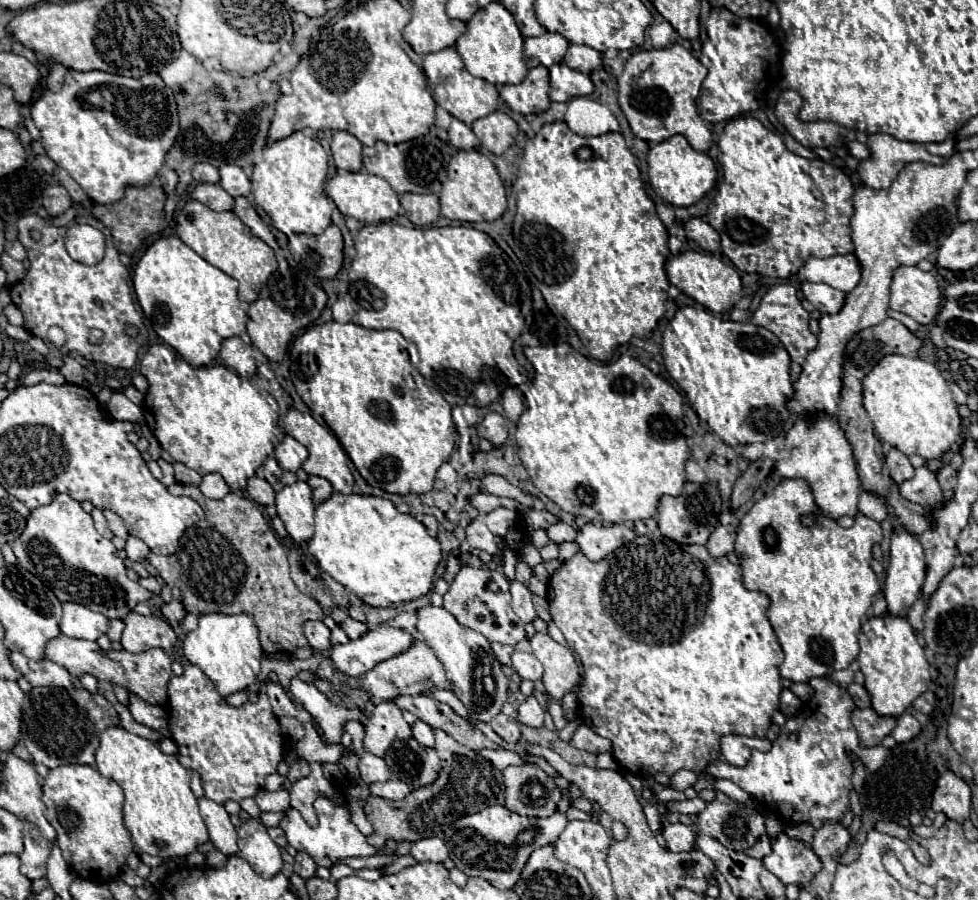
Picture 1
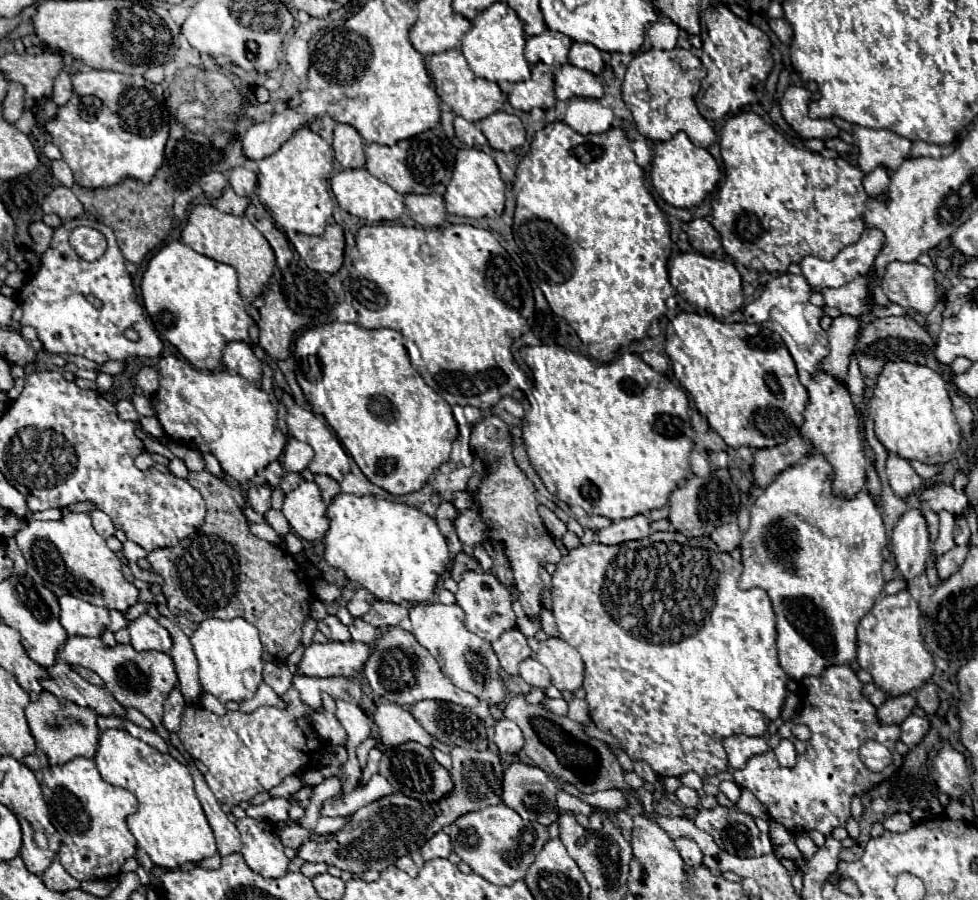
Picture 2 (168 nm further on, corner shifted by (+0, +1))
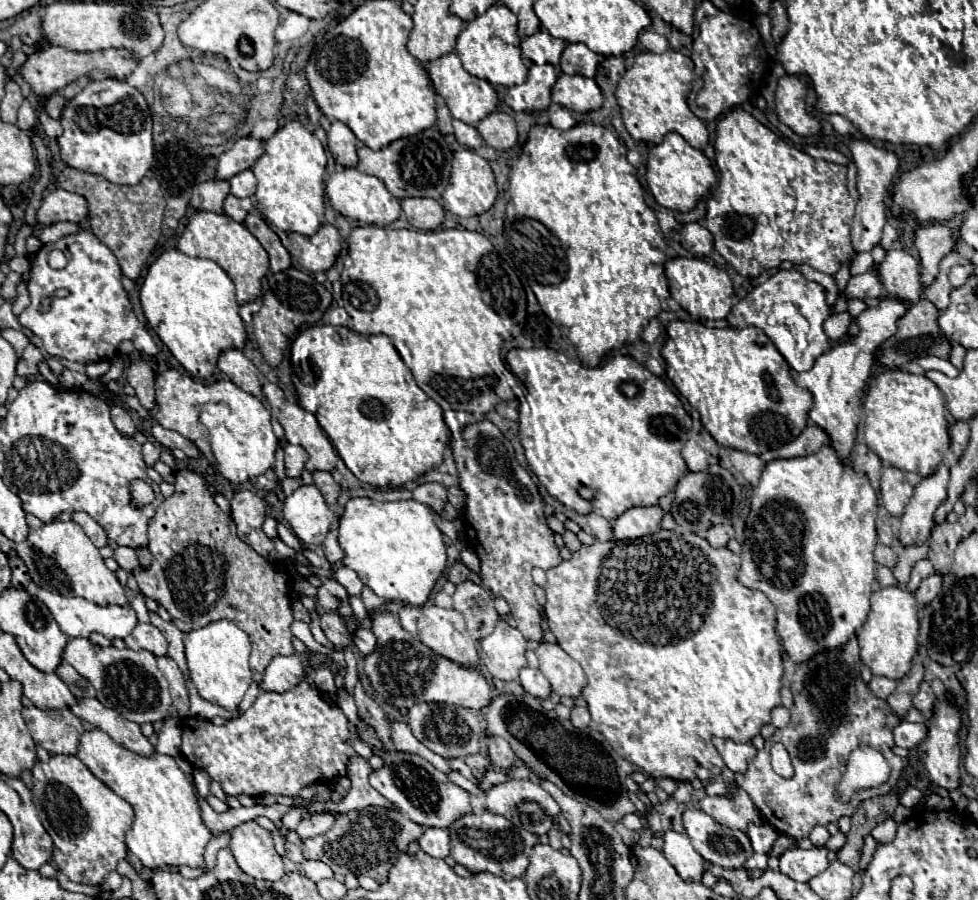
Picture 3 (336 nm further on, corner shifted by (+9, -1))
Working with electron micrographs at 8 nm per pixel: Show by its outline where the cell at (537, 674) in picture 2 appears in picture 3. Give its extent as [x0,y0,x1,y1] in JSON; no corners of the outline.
[518,666,552,698]

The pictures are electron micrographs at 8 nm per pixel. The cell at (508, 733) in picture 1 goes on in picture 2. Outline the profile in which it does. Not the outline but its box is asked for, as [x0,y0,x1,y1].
[495,720,523,754]

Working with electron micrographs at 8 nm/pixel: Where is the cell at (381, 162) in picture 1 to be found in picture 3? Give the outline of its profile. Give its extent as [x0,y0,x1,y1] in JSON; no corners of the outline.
[358,128,452,200]

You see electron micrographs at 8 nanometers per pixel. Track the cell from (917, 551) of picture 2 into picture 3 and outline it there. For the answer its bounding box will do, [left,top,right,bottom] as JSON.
[898,464,948,546]

